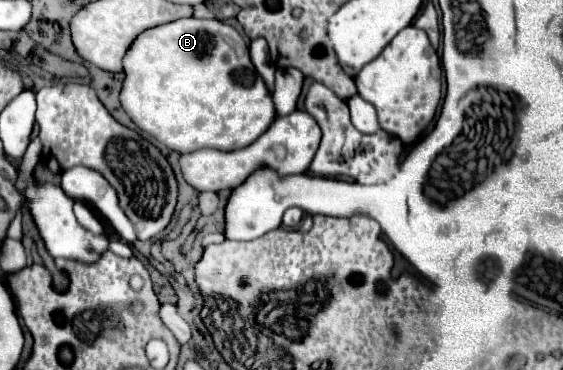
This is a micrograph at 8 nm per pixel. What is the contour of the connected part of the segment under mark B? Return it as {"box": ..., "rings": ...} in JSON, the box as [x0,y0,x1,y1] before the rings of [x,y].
{"box":[120,18,276,154],"rings":[[[180,18],[142,32],[124,56],[124,72],[126,80],[120,94],[122,108],[138,128],[150,132],[156,140],[180,154],[200,148],[246,148],[262,136],[276,118],[272,92],[266,88],[262,76],[258,76],[250,60],[248,44],[232,26],[220,20]]]}

